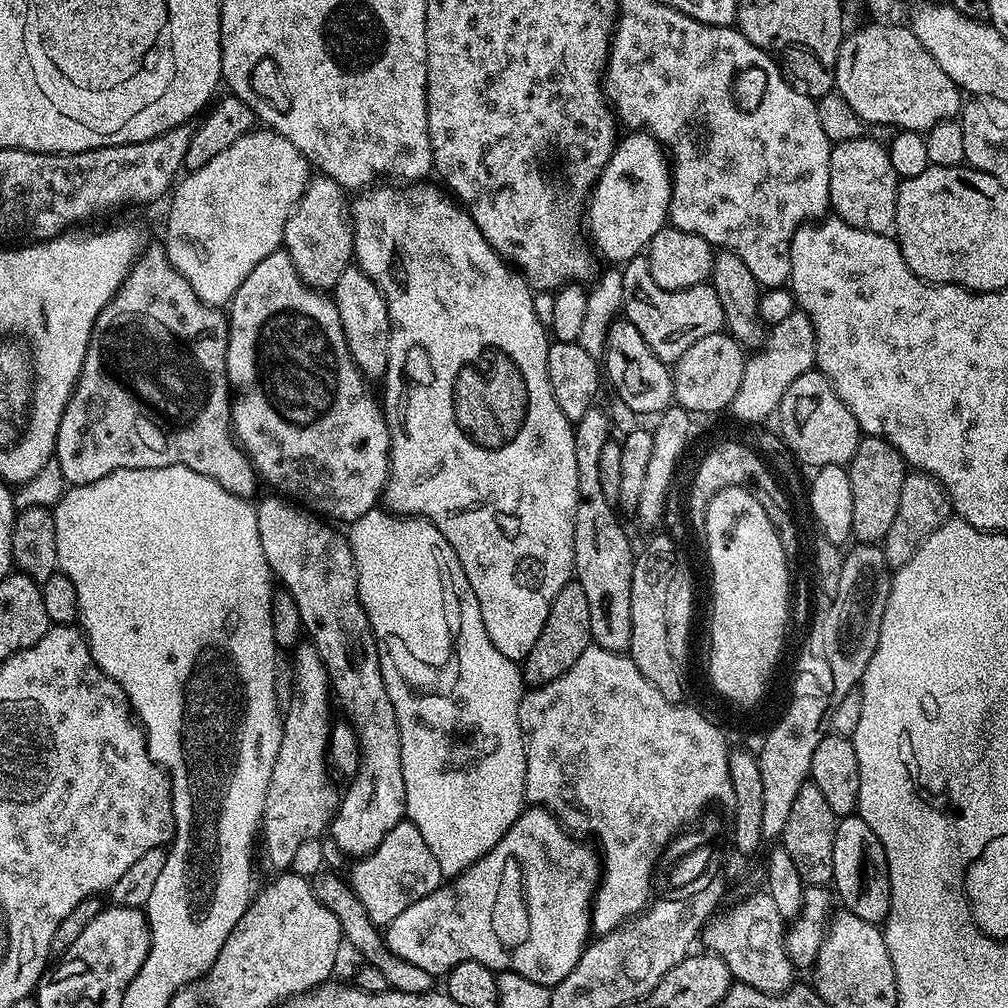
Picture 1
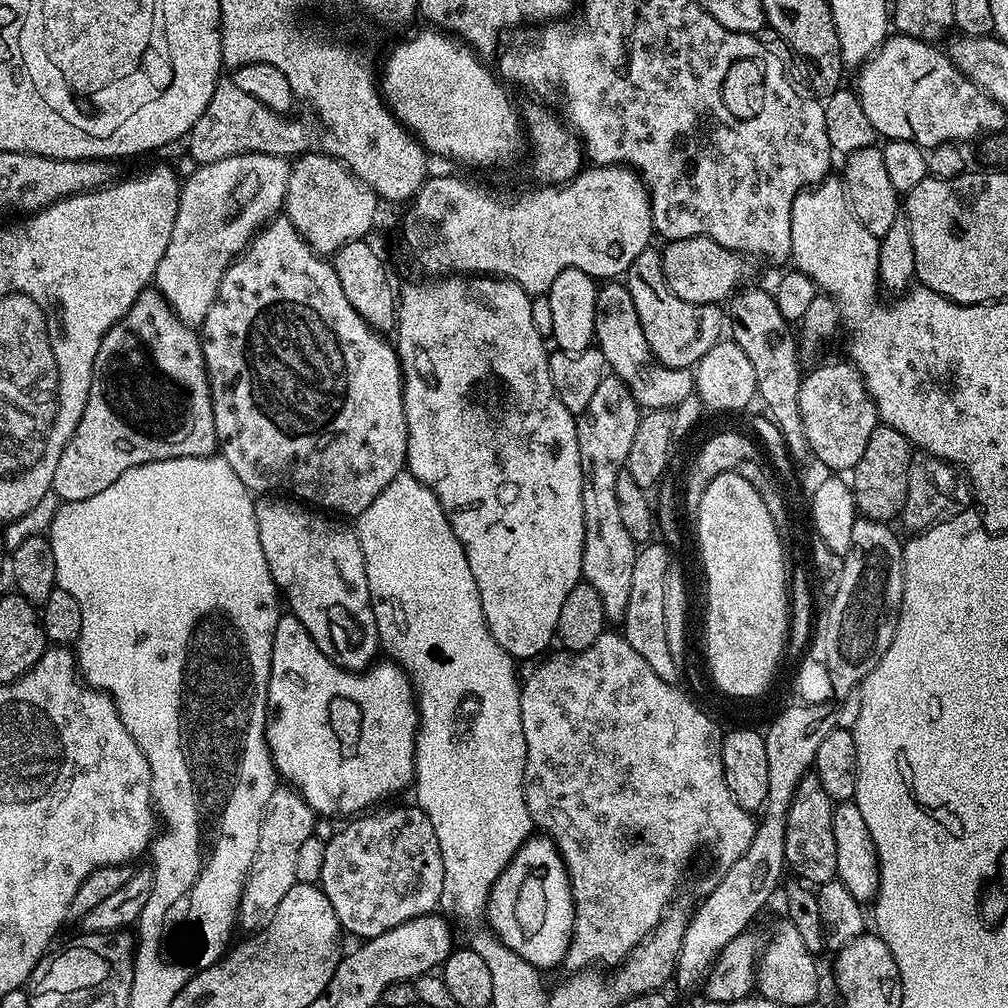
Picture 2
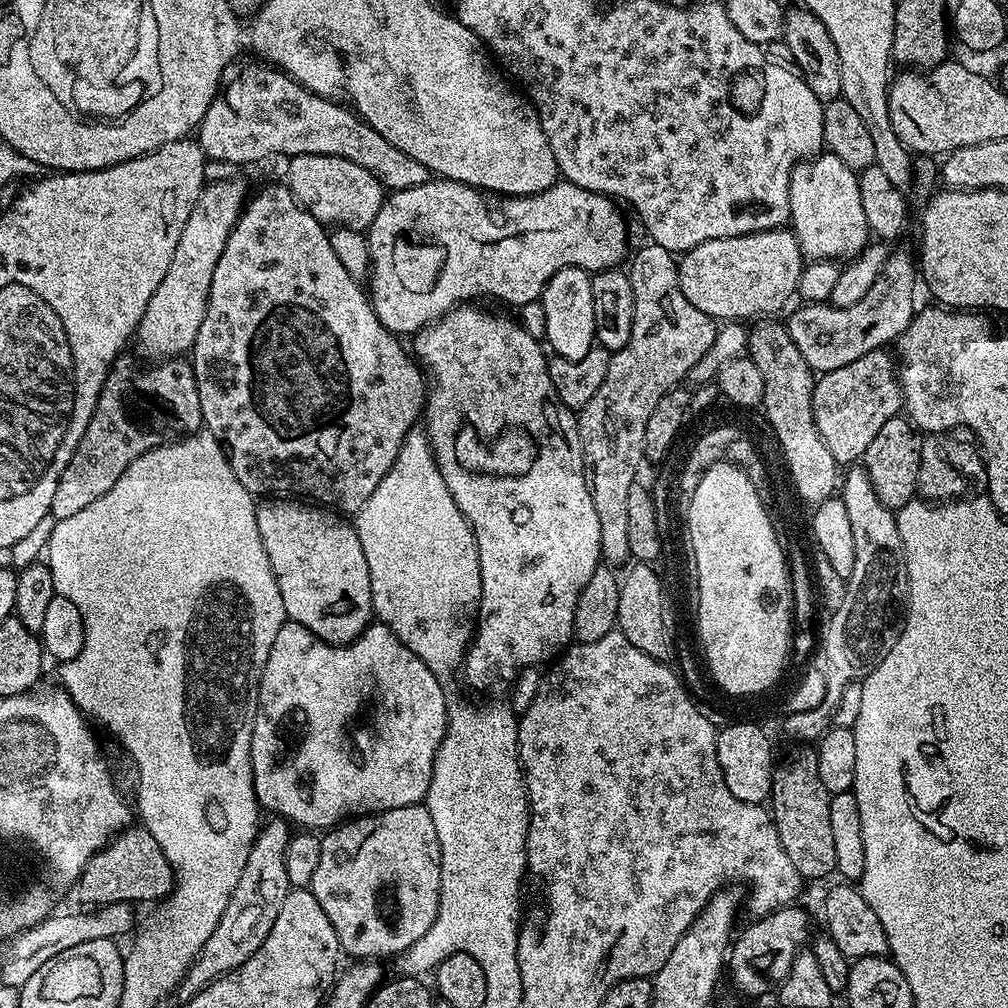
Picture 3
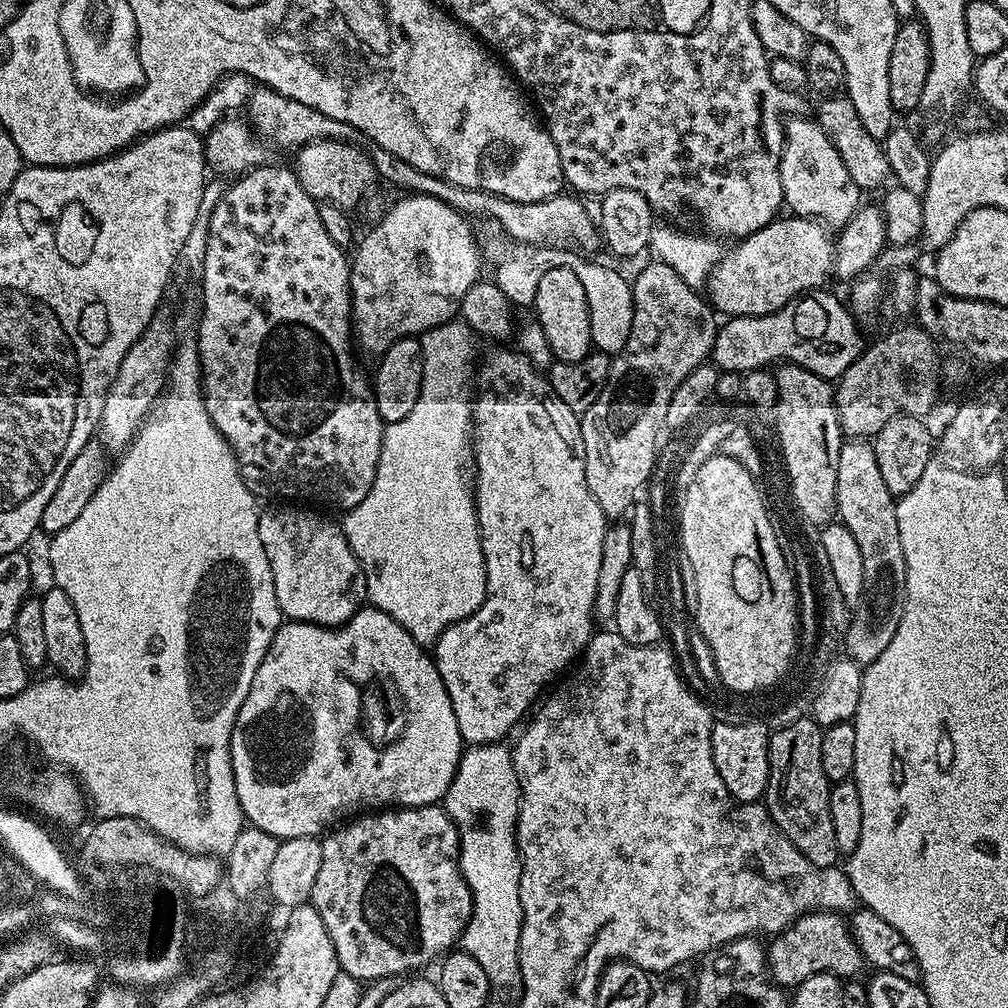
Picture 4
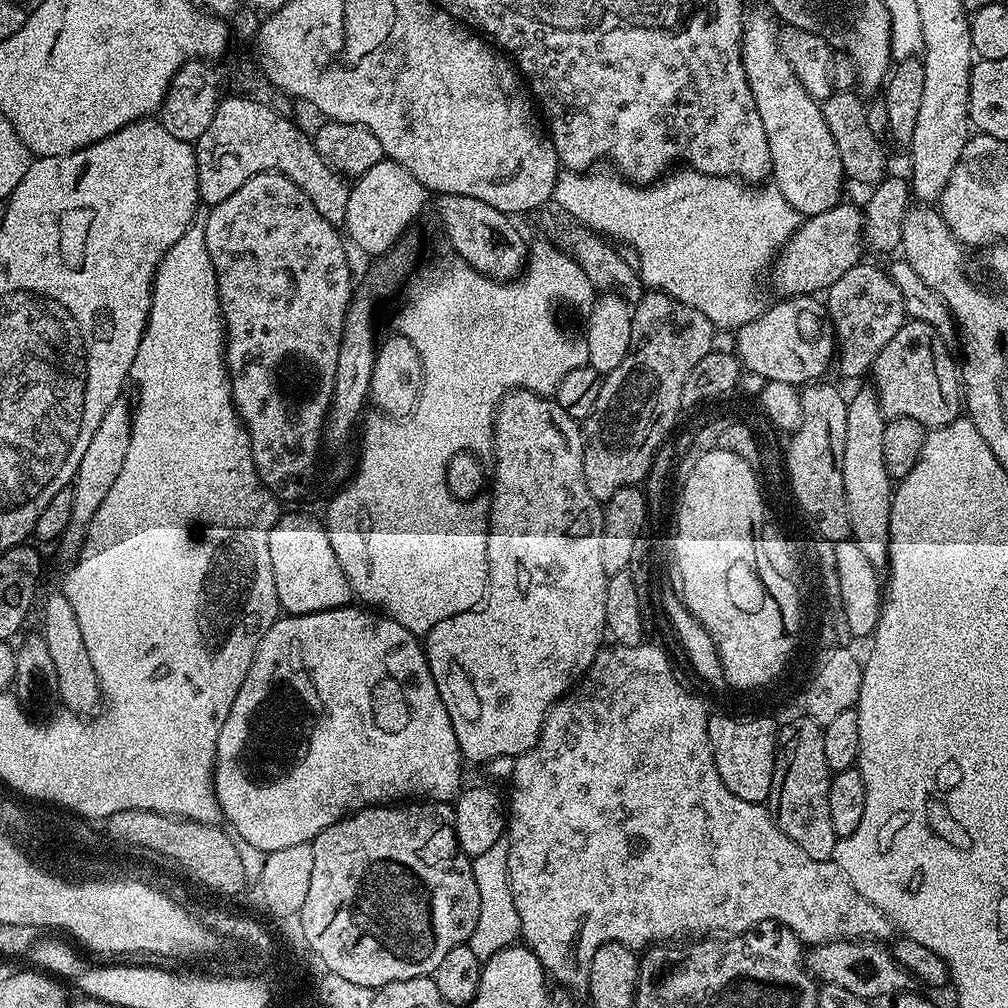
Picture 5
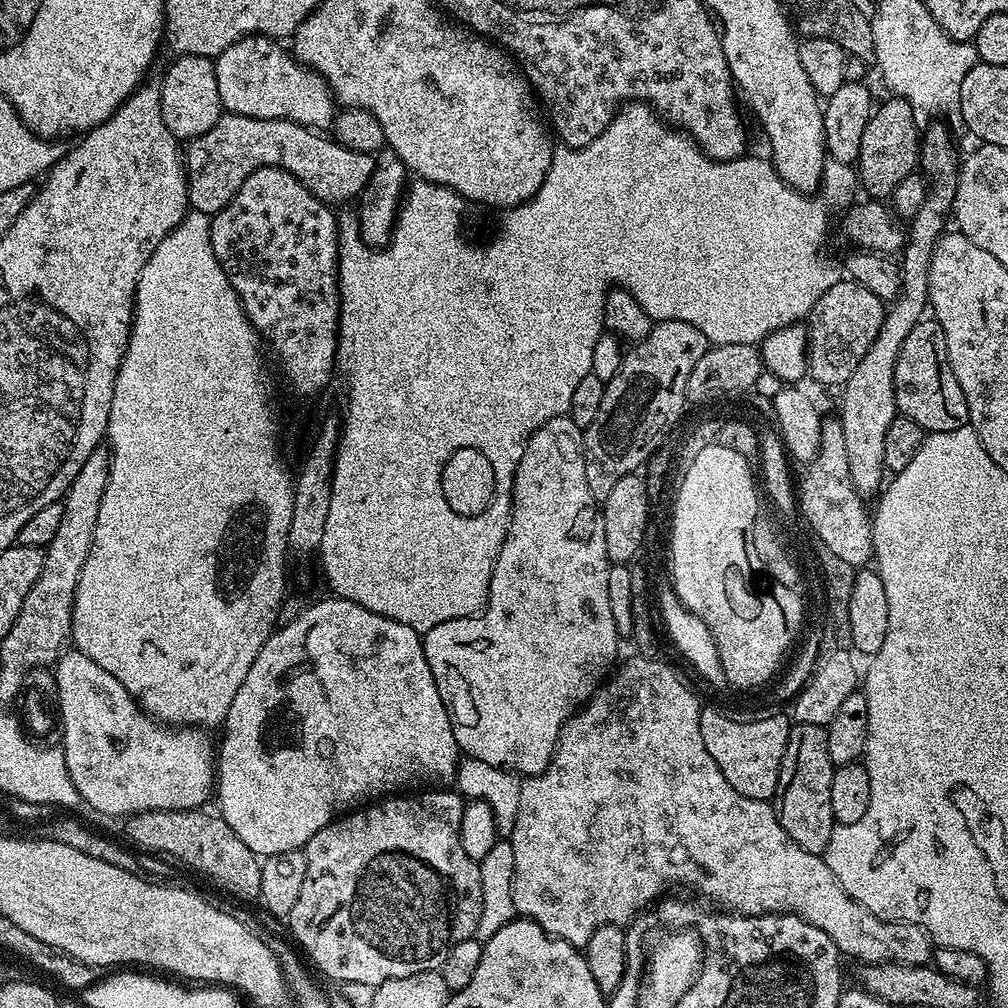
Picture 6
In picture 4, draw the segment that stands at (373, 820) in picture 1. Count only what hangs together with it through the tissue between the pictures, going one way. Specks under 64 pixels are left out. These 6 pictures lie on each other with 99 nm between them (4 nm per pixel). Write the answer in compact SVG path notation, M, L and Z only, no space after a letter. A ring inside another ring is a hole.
M308 506L276 507L280 508L265 507L261 511L258 538L262 538L274 574L274 594L281 613L289 621L321 624L323 628L347 624L360 611L368 591L364 571L354 550L350 550L343 527Z

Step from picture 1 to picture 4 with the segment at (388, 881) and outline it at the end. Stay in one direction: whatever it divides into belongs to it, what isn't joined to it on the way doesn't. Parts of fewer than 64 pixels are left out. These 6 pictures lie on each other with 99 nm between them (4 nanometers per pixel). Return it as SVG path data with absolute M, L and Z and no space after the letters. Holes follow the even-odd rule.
M424 804L420 808L397 807L395 810L380 810L375 814L364 814L329 831L322 840L322 866L318 869L318 879L314 882L310 902L318 910L326 926L326 934L330 934L330 942L334 944L334 954L340 963L340 970L346 975L352 975L361 982L371 982L387 976L400 978L405 974L415 973L412 972L415 968L424 968L432 959L435 961L443 957L459 941L472 917L472 891L466 886L464 875L460 872L460 833L456 823L448 817L443 807Z

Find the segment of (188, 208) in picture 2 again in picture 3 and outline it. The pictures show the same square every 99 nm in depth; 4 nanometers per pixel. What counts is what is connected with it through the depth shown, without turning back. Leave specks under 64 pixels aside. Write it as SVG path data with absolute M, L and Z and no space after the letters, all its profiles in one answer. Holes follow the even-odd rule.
M216 180L213 184L211 181L200 191L198 202L194 210L190 210L190 218L182 230L182 238L178 238L178 246L174 246L174 258L170 258L166 278L162 278L158 290L154 290L154 298L150 298L150 306L146 306L146 314L134 333L134 344L149 356L149 361L159 362L191 353L198 338L198 326L202 326L206 314L214 266L245 203L246 191L240 180Z

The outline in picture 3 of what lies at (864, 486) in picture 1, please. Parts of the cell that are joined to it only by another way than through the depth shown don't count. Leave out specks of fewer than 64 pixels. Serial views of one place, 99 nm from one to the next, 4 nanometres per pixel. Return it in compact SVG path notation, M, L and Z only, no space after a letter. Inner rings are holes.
M897 414L894 418L890 418L890 422L884 423L882 430L874 434L870 446L866 446L862 467L866 470L870 486L878 496L878 502L882 502L882 506L899 510L917 495L918 466L923 441L924 436L907 415Z

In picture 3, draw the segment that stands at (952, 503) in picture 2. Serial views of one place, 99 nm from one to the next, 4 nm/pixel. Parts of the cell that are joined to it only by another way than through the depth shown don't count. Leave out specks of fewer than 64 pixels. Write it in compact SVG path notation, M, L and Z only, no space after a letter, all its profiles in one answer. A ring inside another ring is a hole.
M929 432L924 436L918 466L917 493L929 502L947 502L987 493L988 475L979 447L971 439L959 440L952 432Z

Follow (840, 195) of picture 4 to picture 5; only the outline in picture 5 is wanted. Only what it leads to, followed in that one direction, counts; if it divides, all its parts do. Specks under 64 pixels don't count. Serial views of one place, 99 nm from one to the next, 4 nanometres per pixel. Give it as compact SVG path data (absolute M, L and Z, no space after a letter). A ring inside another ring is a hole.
M749 11L745 15L740 43L740 61L746 70L746 82L750 86L750 94L754 94L754 106L758 106L758 118L762 118L766 142L770 142L770 176L775 188L786 198L792 211L800 213L801 217L829 212L835 204L841 203L840 191L843 190L844 184L846 185L846 177L842 170L842 158L838 158L838 146L834 146L830 126L826 126L823 107L800 85L790 62L786 62L780 49L777 21L767 11Z

